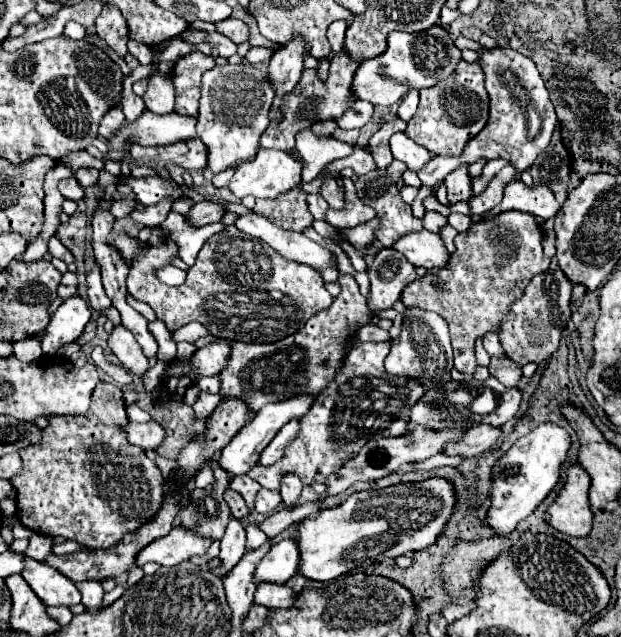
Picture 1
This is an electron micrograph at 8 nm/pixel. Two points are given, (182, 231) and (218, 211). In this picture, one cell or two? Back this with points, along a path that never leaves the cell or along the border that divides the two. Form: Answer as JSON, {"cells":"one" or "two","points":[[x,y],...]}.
{"cells":"two","points":[[184,215],[184,220],[192,228],[201,228],[206,226],[206,224],[220,222]]}

